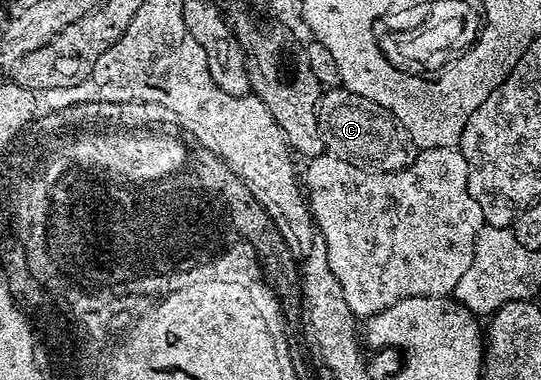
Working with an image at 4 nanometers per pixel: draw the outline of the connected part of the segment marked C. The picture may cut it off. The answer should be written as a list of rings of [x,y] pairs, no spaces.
[[[330,88],[323,93],[318,102],[318,132],[322,136],[323,147],[329,153],[340,160],[348,160],[348,164],[353,166],[383,174],[408,168],[419,152],[412,136],[408,136],[408,128],[404,128],[392,112],[345,88]]]

